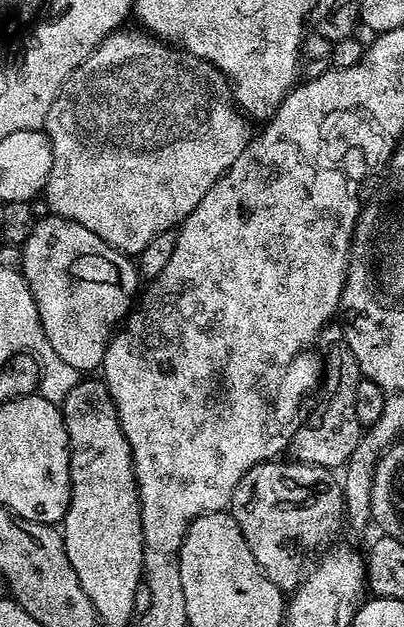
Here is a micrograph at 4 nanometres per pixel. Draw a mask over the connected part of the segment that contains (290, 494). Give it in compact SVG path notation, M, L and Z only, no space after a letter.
M296 461L273 462L257 463L245 474L243 481L235 485L235 493L227 510L239 525L247 541L247 549L251 549L251 557L255 557L259 569L263 569L267 581L274 583L283 593L292 593L297 590L297 584L301 582L303 572L310 562L309 554L317 550L320 552L330 542L328 539L332 537L333 530L343 523L345 493L342 480L338 476L336 479L333 476L336 474L328 467L316 467L310 463Z

